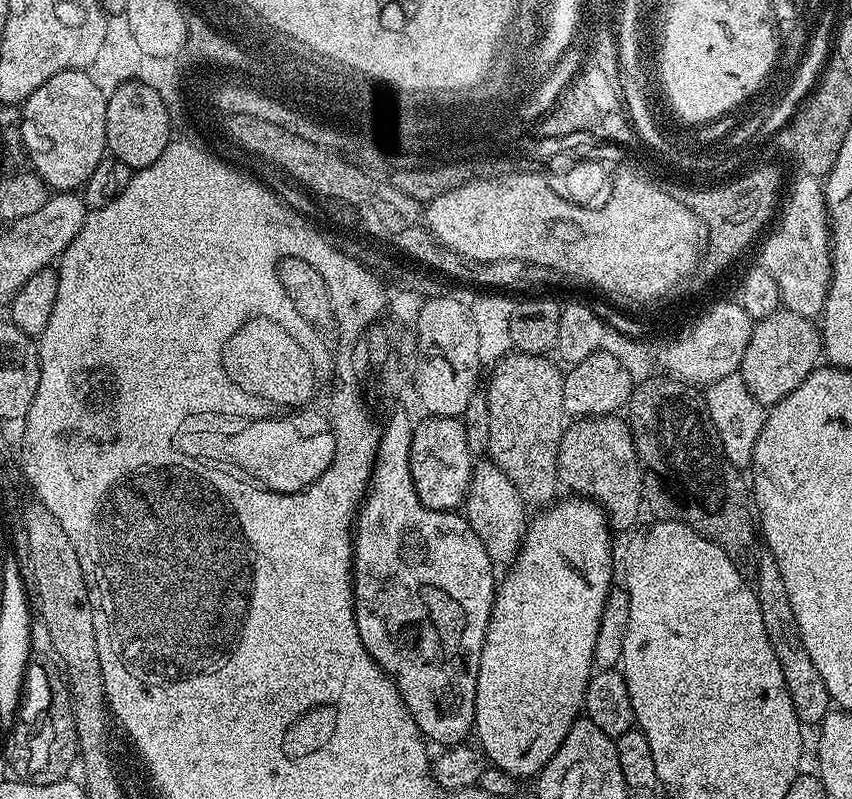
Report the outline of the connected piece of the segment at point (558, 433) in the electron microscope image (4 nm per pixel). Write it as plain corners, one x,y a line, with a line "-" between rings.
513,351
512,356
504,356
496,364
496,369
492,372
492,377
488,380
488,452
491,463
498,466
498,470
502,470
502,474
506,474
506,478
510,482
514,482
514,490
518,490
518,494
524,499
525,505
540,504
536,506
548,506
557,499
558,493
558,473
556,471
556,463
558,462
558,446
560,439
566,427
566,413
564,411
564,372
556,369
554,365
548,361
547,355
531,356
525,352

